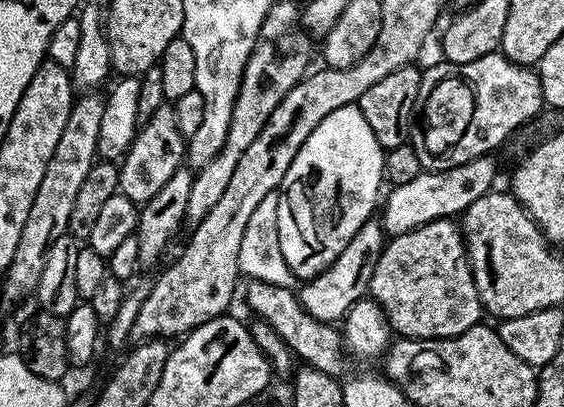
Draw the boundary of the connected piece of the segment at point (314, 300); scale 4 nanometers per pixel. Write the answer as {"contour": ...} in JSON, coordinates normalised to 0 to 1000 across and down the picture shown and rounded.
{"contour":[[[658,538],[644,548],[638,568],[617,597],[617,607],[603,617],[599,634],[573,671],[548,683],[537,698],[543,703],[532,710],[535,752],[560,784],[587,794],[605,791],[615,764],[651,727],[660,666],[667,666],[667,646],[686,590],[686,575],[668,541]]]}

